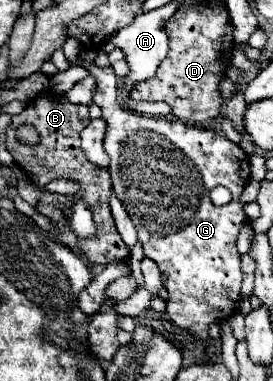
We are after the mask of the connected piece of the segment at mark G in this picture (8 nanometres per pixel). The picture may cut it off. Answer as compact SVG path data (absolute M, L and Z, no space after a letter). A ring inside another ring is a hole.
M86 61L82 65L98 81L94 103L100 105L102 119L106 119L108 123L104 149L110 157L108 171L112 177L114 193L118 195L118 199L122 201L122 205L126 207L130 219L138 229L138 239L144 247L144 255L156 261L162 271L164 287L168 291L166 311L178 327L188 329L198 339L208 339L208 325L232 317L238 311L240 303L242 271L236 249L236 237L240 225L246 219L246 213L240 203L240 193L246 181L250 179L248 155L238 145L228 141L224 135L214 133L210 129L198 129L182 121L132 115L132 111L122 109L116 99L114 69L112 67L100 69L94 63ZM218 185L224 185L232 193L232 201L228 205L216 207L210 201L210 191Z

